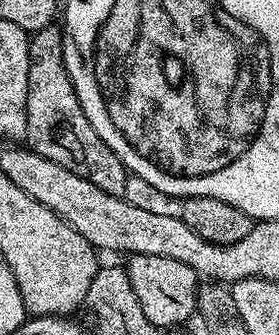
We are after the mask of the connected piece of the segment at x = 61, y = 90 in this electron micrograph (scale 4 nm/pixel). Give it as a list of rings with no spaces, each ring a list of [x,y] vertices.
[[[53,24],[35,31],[28,43],[28,51],[30,76],[26,100],[27,145],[42,156],[46,156],[46,160],[54,160],[54,164],[62,164],[62,168],[70,168],[70,172],[90,180],[90,184],[98,184],[102,192],[123,195],[130,181],[129,172],[122,164],[122,160],[118,160],[118,156],[110,152],[102,136],[94,132],[94,124],[90,124],[90,120],[86,120],[82,112],[82,104],[66,72],[64,36],[61,27]]]

